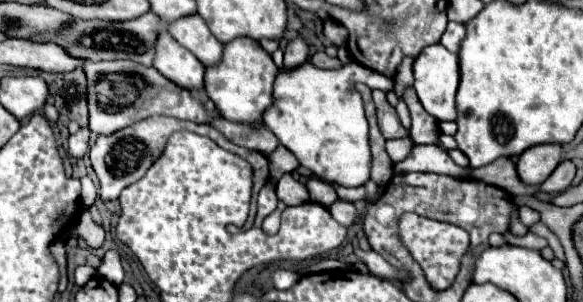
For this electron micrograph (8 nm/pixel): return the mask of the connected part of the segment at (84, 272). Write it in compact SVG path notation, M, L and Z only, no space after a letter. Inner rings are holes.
M79 266L75 270L75 280L79 280L79 286L85 286L95 274L97 274L95 268L91 268L91 266Z

